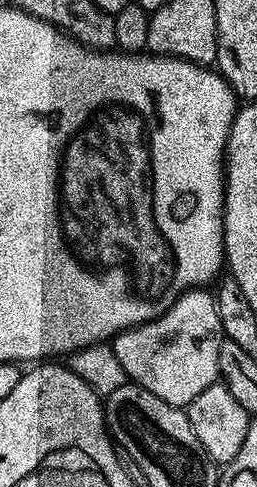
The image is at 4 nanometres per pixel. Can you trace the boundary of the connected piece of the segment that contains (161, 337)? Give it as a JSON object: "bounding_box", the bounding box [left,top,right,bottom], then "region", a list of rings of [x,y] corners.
{"bounding_box":[113,289,224,409],"region":[[[192,289],[179,296],[175,304],[164,315],[159,315],[149,323],[139,327],[130,327],[128,331],[120,331],[113,340],[117,361],[125,369],[128,380],[138,387],[149,389],[161,401],[169,401],[169,405],[186,409],[193,397],[205,393],[213,384],[220,382],[219,354],[224,341],[221,317],[215,308],[215,297],[210,290]]]}

